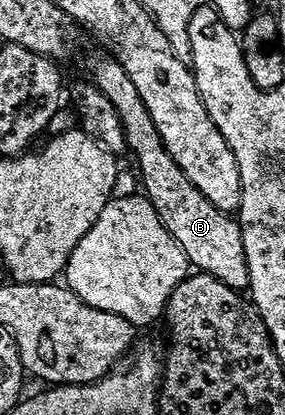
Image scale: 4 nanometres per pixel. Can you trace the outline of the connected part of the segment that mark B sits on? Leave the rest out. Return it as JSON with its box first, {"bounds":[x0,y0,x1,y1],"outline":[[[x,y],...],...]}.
{"bounds":[89,55,249,291],"outline":[[[106,55],[91,62],[89,69],[93,72],[92,84],[101,89],[107,99],[111,99],[111,105],[117,109],[128,152],[137,153],[135,173],[144,196],[155,207],[157,218],[163,223],[163,227],[167,227],[175,243],[179,243],[190,266],[194,270],[211,274],[227,287],[238,291],[248,290],[249,272],[247,255],[243,251],[241,226],[230,214],[224,213],[219,207],[215,207],[215,203],[208,201],[203,191],[195,187],[195,183],[185,178],[179,163],[175,163],[175,159],[171,159],[171,155],[163,147],[159,131],[155,131],[151,111],[143,107],[143,99],[139,99],[139,91],[135,91],[131,75],[127,75],[117,58]]]}

